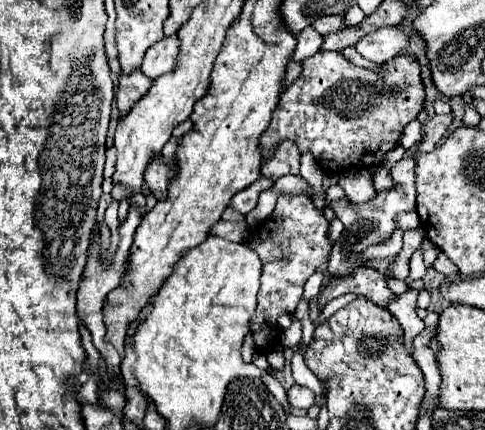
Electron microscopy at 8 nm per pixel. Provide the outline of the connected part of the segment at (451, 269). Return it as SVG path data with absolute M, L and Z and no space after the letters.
M438 255L438 259L436 259L436 263L434 263L434 269L436 271L440 271L440 273L444 273L444 275L448 275L448 277L454 277L454 275L458 275L458 267L446 257L446 255Z

